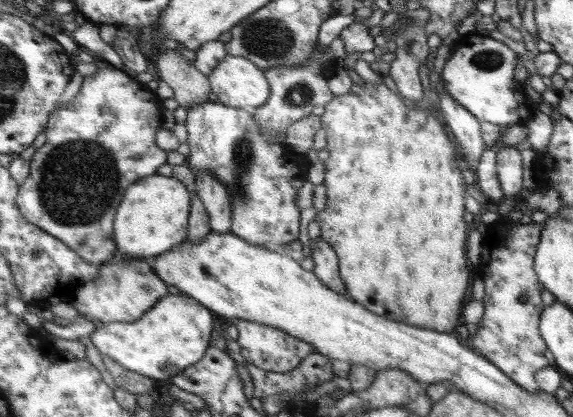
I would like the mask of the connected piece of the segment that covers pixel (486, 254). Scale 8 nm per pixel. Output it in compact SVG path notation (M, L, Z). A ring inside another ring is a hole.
M500 215L494 223L486 224L483 235L482 256L478 268L480 279L484 282L484 315L474 334L474 349L495 363L509 378L526 389L528 393L542 393L535 376L539 369L552 365L548 361L548 344L539 332L540 317L548 308L544 301L544 285L535 273L535 254L540 246L544 223L535 224L524 221L504 221ZM520 297L526 297L522 302Z

